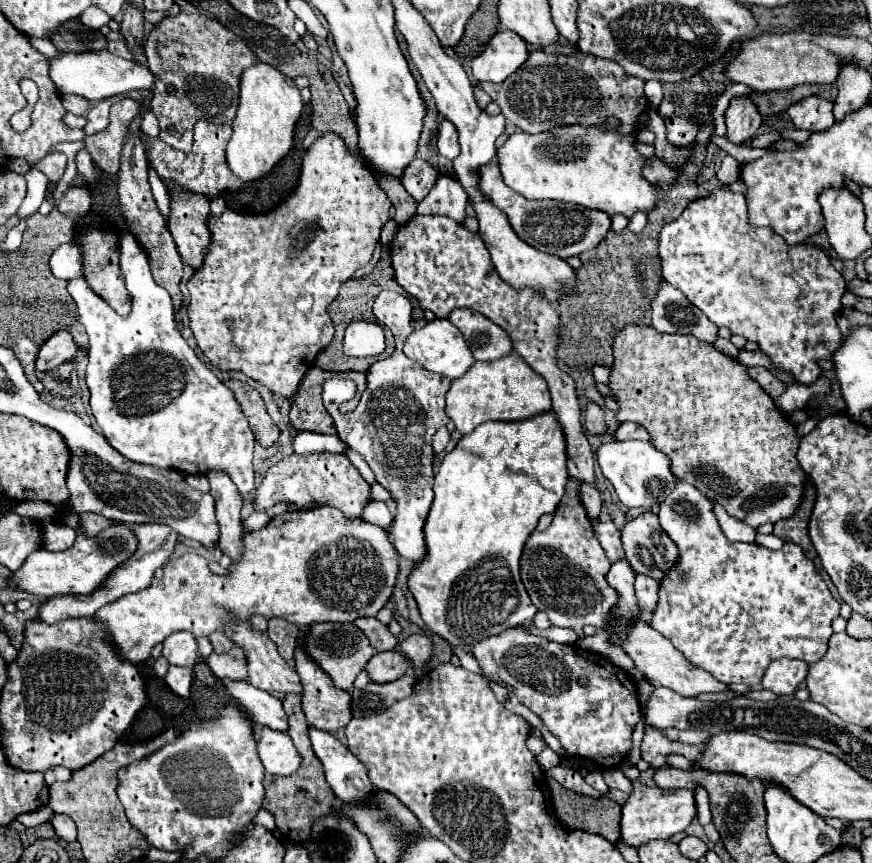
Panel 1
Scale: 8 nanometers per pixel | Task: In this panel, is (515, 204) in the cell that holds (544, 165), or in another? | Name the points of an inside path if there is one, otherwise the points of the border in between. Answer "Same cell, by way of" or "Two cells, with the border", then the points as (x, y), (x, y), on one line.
Two cells, with the border (496, 158), (503, 181), (524, 198), (576, 203), (591, 209), (600, 209), (607, 213), (607, 215)

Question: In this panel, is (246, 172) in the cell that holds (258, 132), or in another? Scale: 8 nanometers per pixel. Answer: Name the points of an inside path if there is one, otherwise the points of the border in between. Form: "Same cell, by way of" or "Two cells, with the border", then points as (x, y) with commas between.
Same cell, by way of (251, 152)

